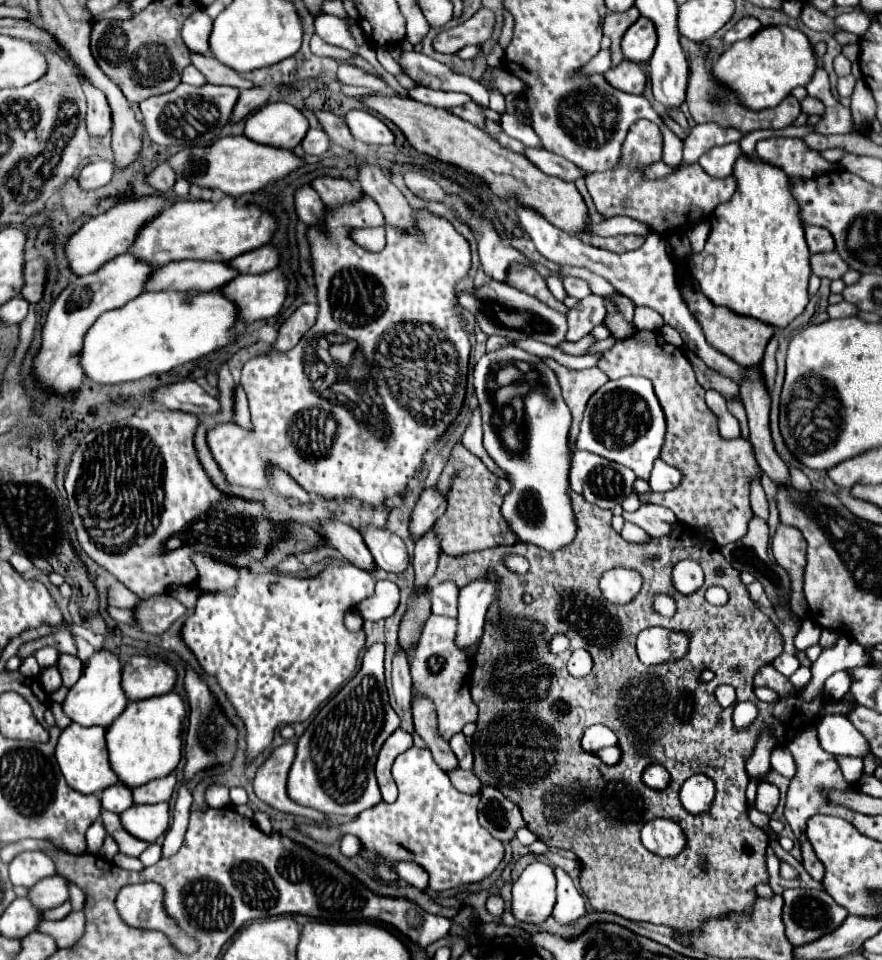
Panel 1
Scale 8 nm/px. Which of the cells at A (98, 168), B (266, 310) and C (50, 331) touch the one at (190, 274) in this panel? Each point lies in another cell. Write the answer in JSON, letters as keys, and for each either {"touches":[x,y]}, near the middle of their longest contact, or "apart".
{"A":"apart","B":{"touches":[230,281]},"C":{"touches":[149,278]}}

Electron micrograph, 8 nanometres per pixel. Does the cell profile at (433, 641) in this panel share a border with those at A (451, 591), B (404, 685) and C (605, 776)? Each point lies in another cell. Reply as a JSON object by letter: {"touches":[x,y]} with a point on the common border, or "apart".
{"A":{"touches":[442,615]},"B":{"touches":[410,672]},"C":{"touches":[469,689]}}

